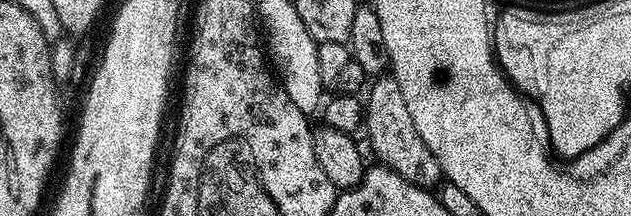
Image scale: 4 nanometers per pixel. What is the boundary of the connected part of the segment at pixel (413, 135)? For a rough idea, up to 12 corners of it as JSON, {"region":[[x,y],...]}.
{"region":[[378,76],[363,127],[382,166],[428,189],[443,174],[401,87]]}

